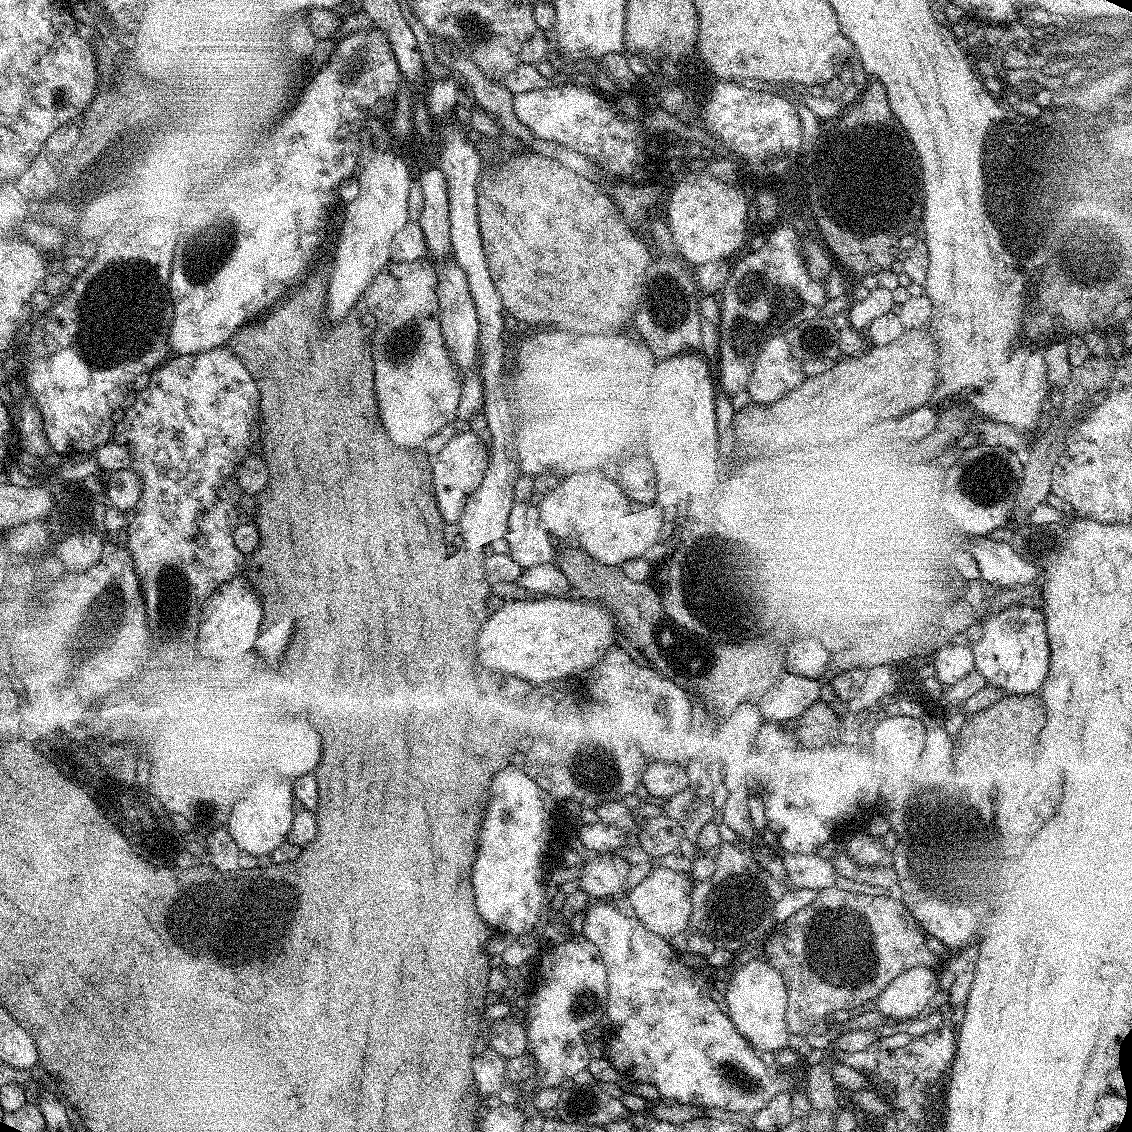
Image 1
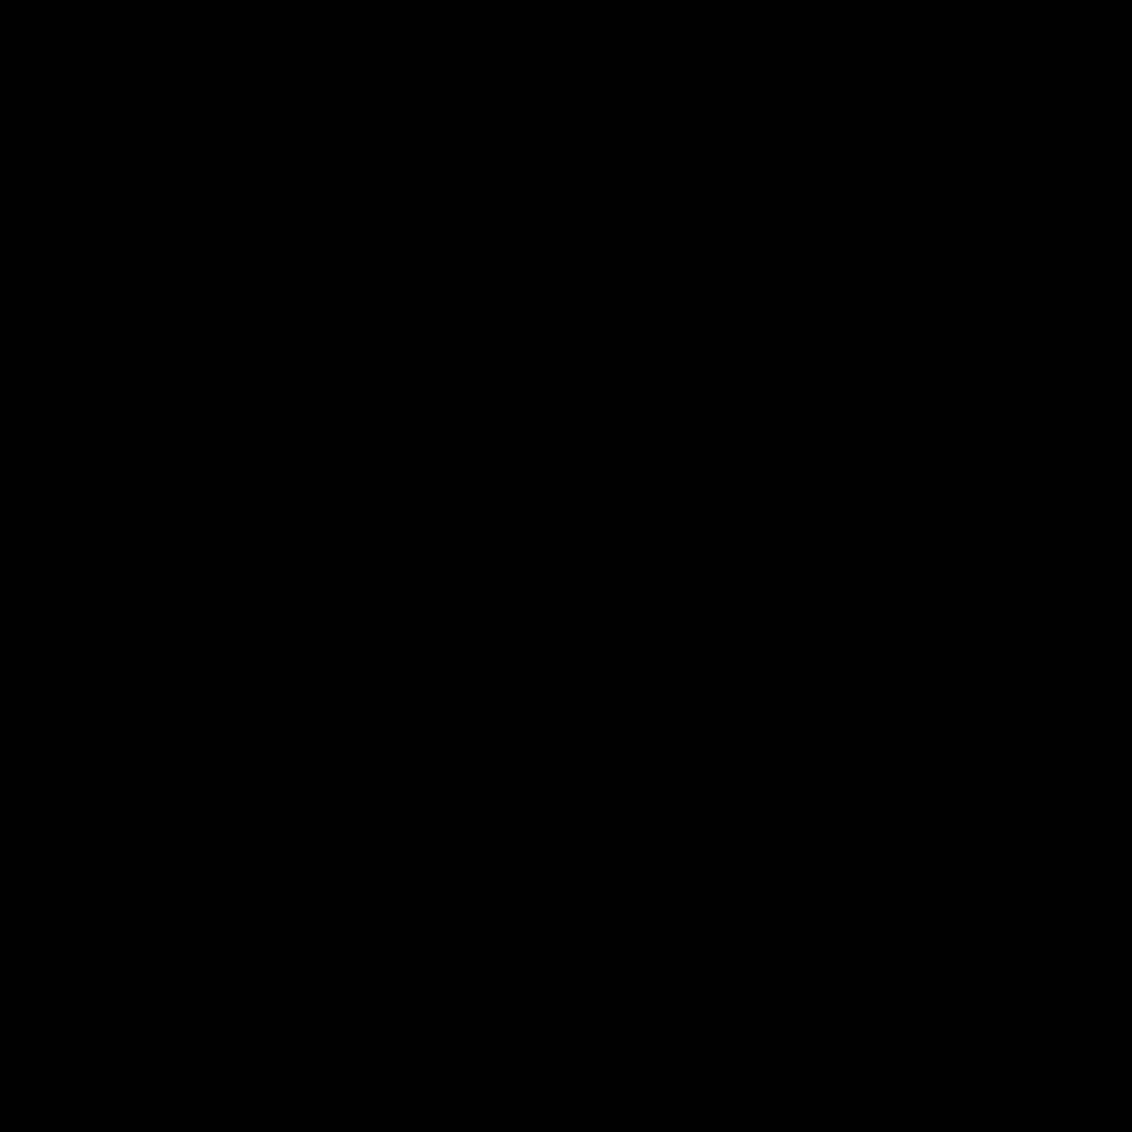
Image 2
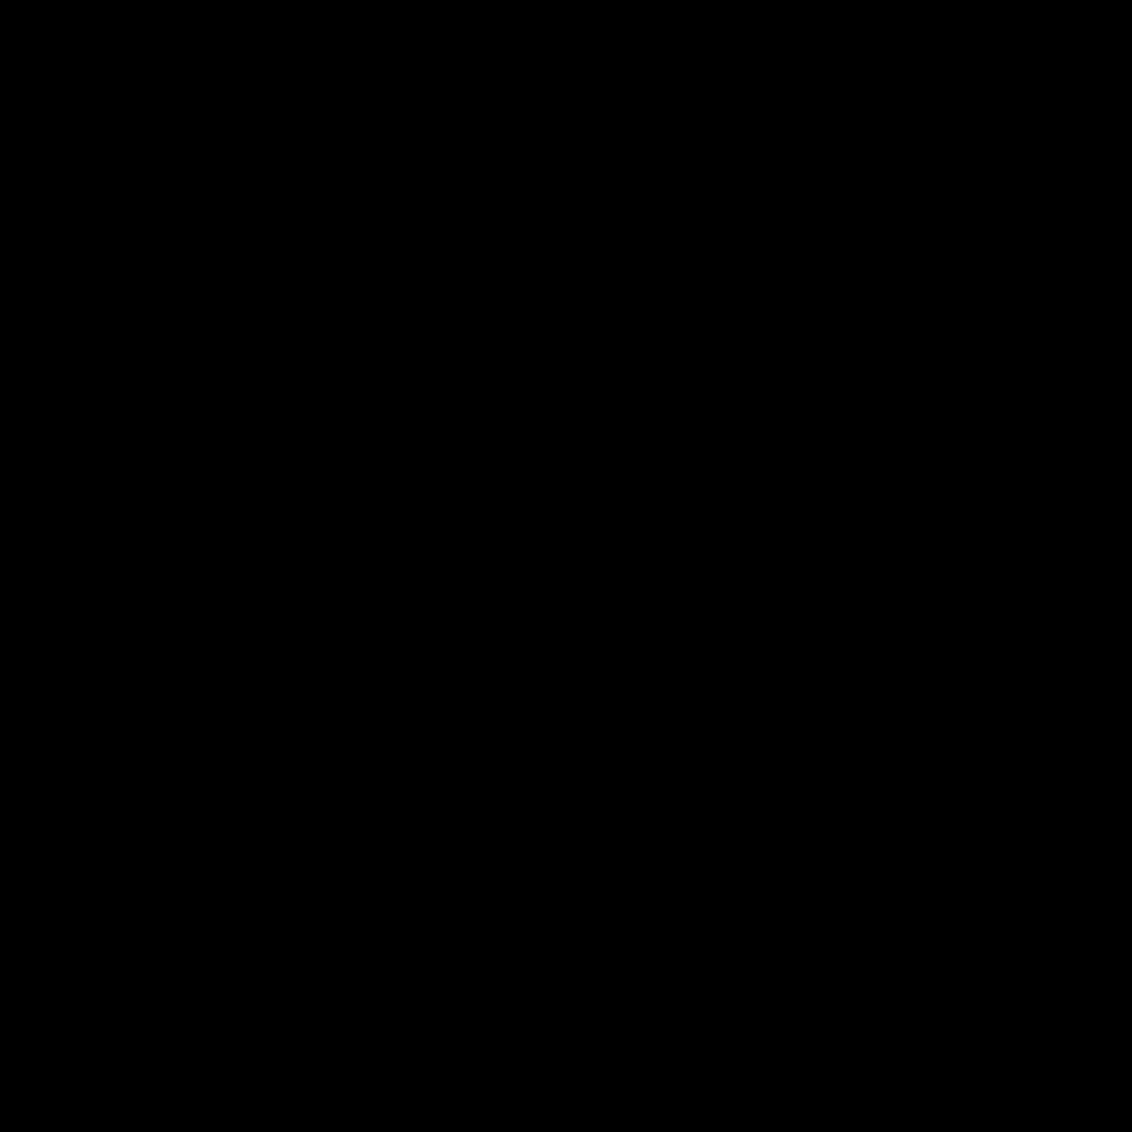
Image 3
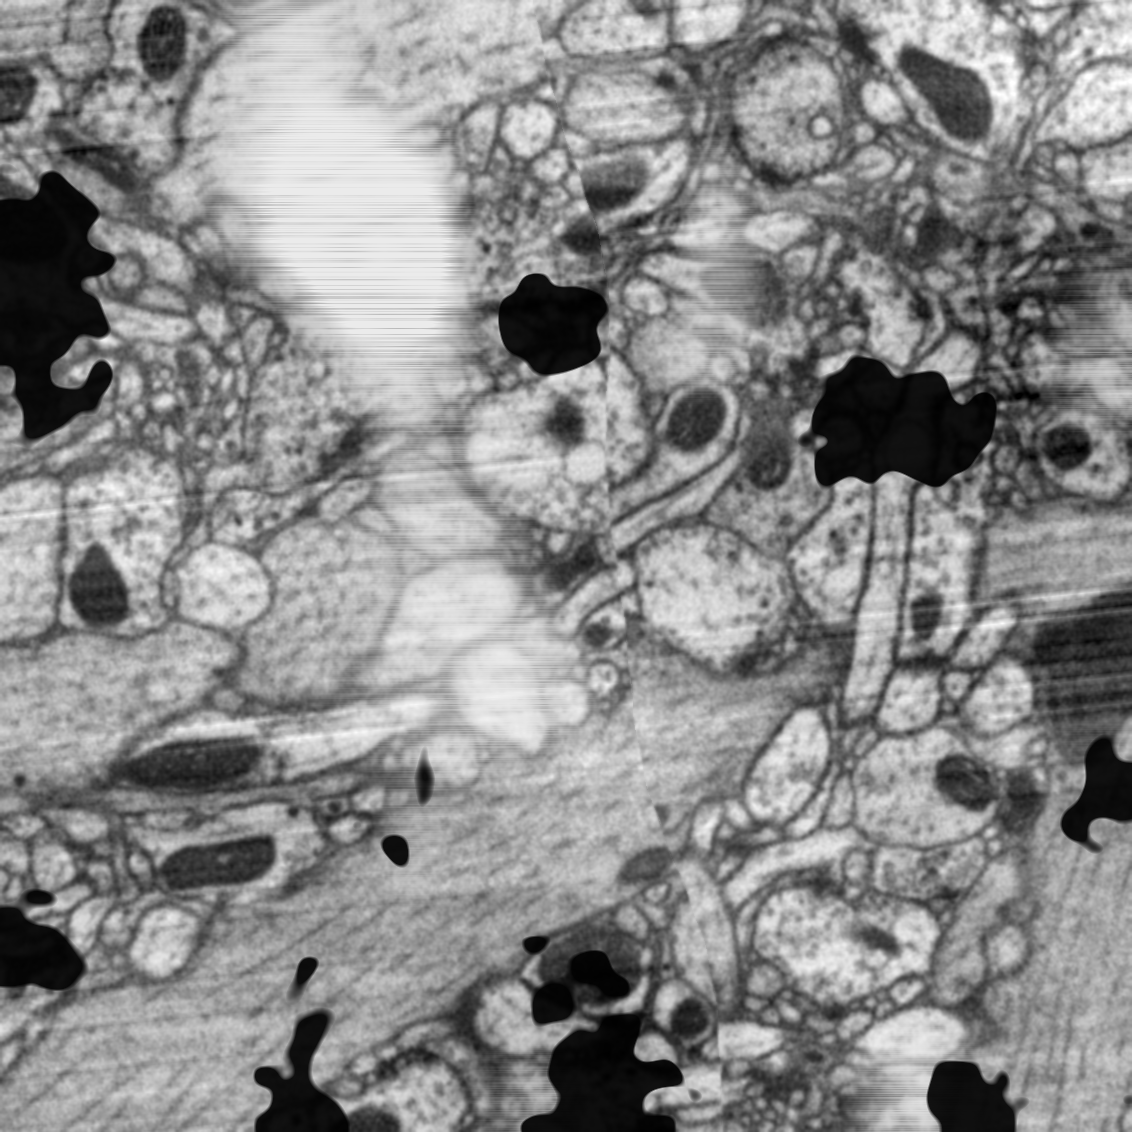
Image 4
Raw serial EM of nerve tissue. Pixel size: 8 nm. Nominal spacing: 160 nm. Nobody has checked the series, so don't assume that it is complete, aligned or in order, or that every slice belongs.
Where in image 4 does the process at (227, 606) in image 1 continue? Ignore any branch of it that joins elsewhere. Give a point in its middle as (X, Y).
(784, 776)

